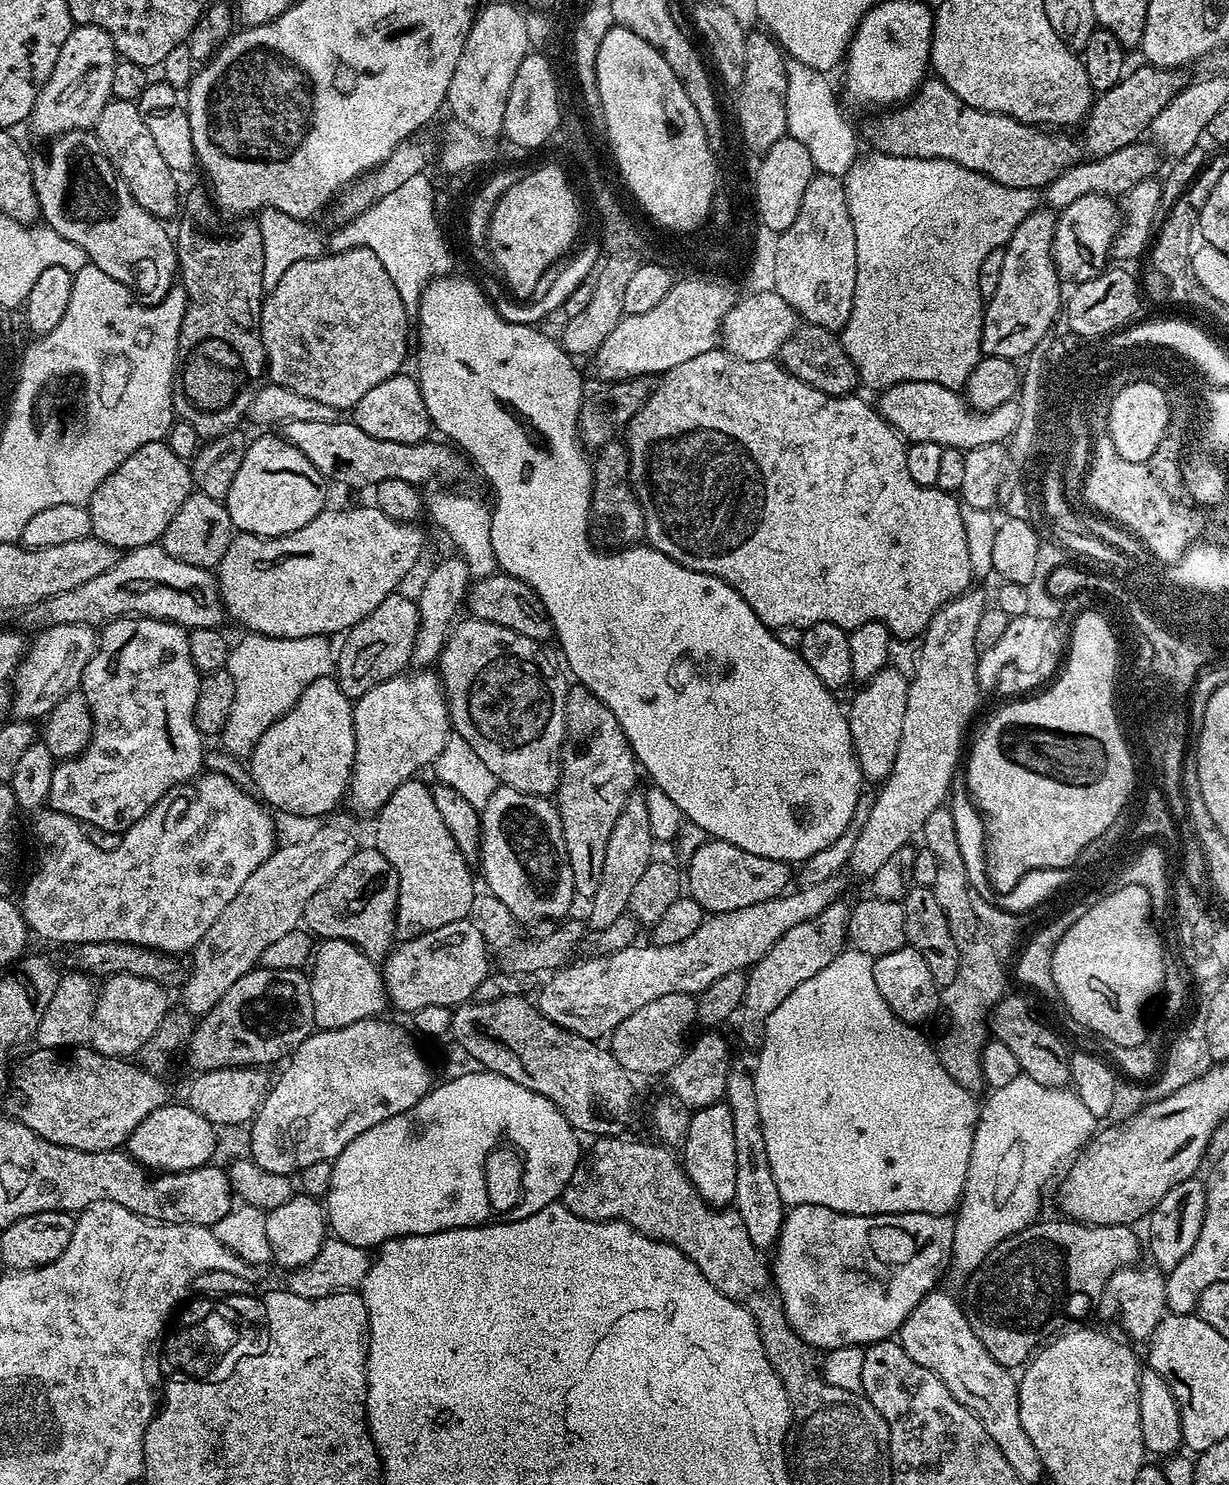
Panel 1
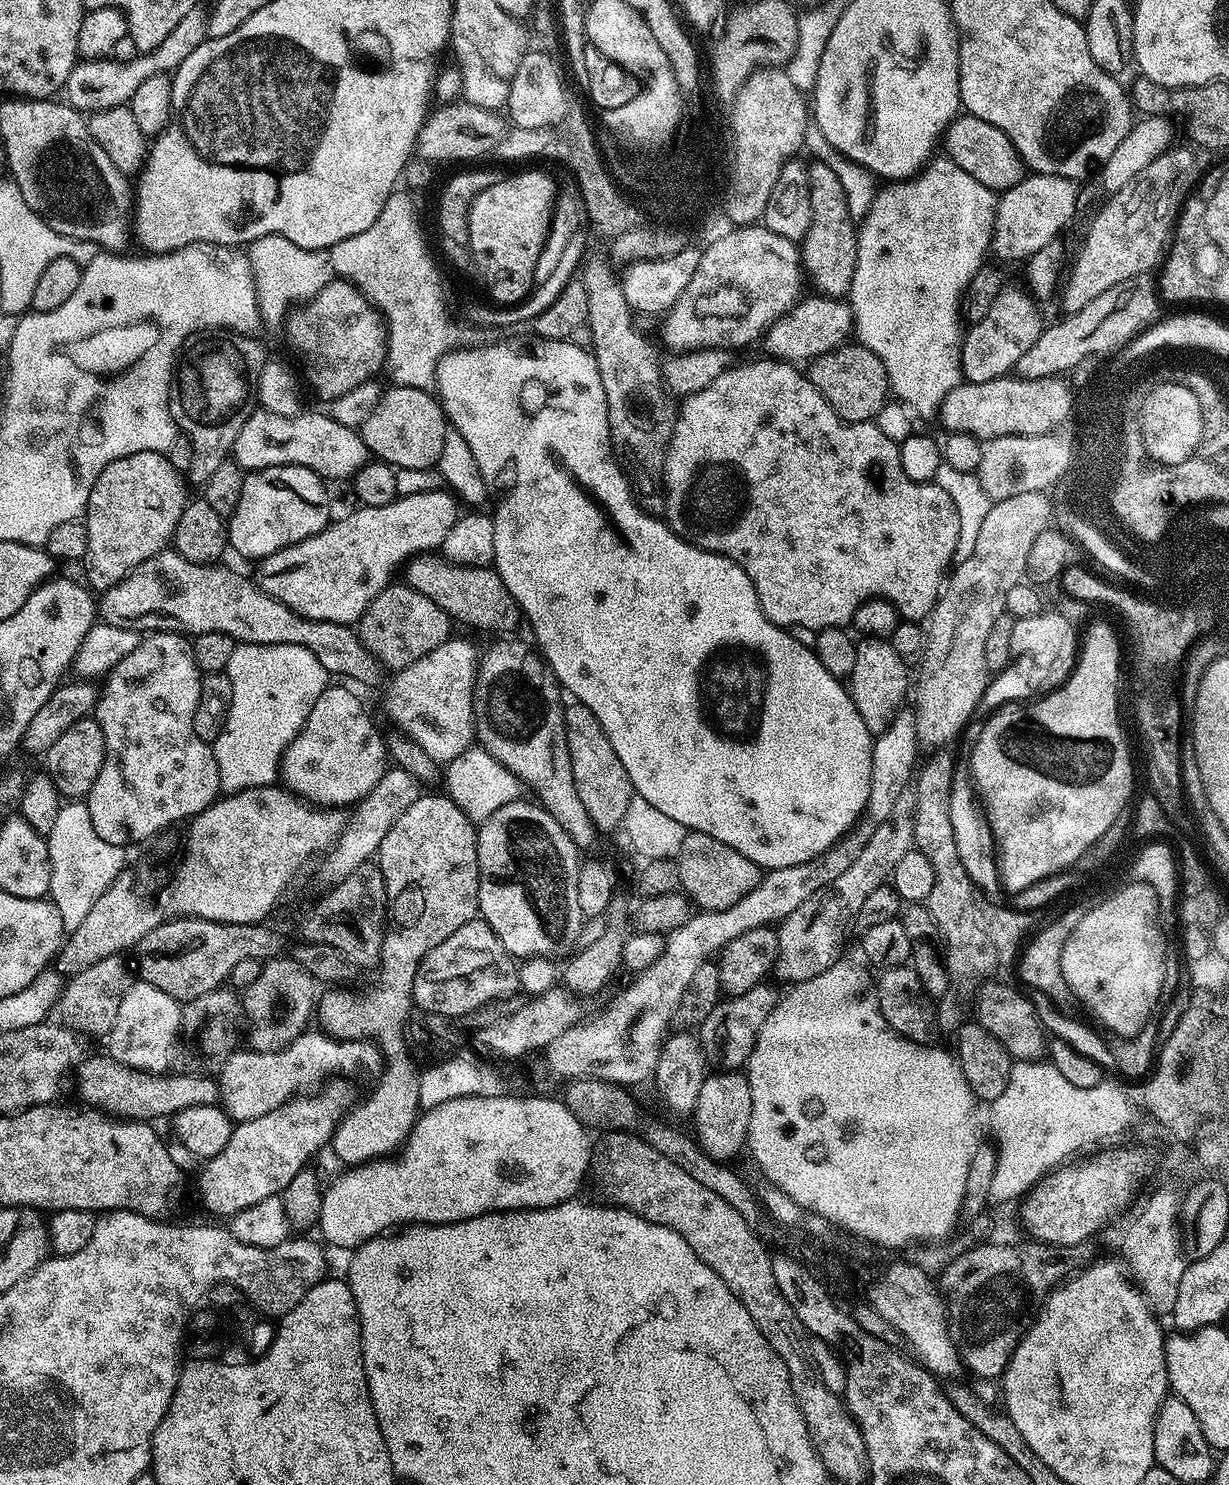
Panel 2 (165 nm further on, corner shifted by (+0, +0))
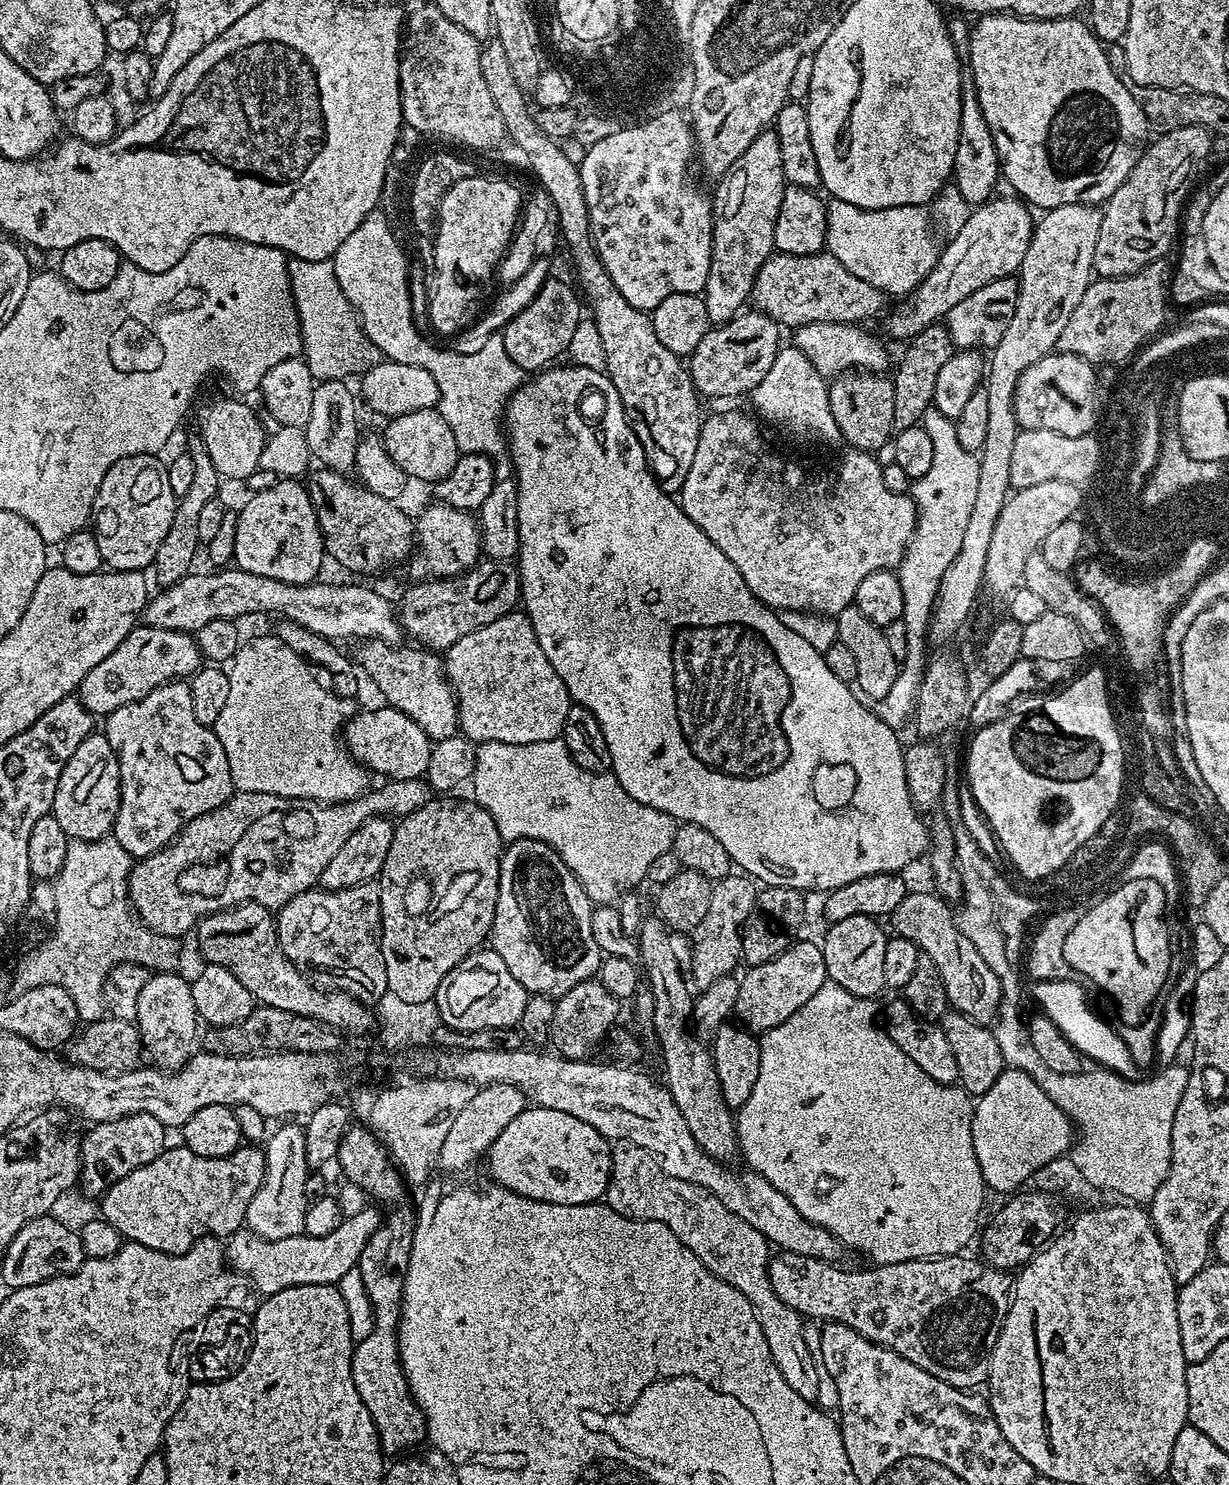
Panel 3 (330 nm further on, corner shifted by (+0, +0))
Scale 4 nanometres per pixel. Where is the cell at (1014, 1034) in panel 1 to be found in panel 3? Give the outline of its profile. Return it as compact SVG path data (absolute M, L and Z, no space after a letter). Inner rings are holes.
M912 890L902 906L898 906L898 910L892 913L890 923L896 927L895 935L913 940L921 953L929 956L934 961L934 966L938 966L938 974L942 974L942 982L946 986L949 1005L971 1020L991 1025L1000 1006L1000 980L994 970L986 966L982 954L974 950L974 942L970 942L970 938L960 932L953 909L948 908L951 908L949 901L935 891Z

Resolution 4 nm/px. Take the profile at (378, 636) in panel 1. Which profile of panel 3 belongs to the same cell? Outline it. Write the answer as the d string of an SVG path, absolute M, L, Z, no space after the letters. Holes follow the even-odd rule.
M481 559L475 568L464 572L461 576L453 576L446 580L421 580L413 583L398 600L398 619L403 631L413 636L417 645L429 650L447 650L458 642L458 638L466 638L474 630L482 626L490 626L498 618L508 612L517 611L520 599L520 569L515 563L507 560Z

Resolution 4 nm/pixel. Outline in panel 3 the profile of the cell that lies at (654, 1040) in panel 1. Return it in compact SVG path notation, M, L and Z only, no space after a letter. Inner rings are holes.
M733 872L713 883L708 911L690 933L693 942L688 974L695 991L704 991L720 977L731 975L736 964L739 965L742 929L753 911L757 893L757 883L740 872Z

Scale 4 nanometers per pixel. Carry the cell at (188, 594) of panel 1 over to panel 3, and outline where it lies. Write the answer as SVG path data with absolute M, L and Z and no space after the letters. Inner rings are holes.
M385 640L363 641L359 645L358 663L364 669L365 677L376 683L387 707L402 710L402 714L414 718L429 740L435 742L457 735L460 707L456 705L452 683L444 674L443 659L435 651L423 646L404 647L388 644Z

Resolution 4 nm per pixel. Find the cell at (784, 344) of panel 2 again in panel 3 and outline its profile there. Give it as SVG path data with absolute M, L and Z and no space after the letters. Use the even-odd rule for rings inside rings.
M993 198L979 206L973 207L968 213L968 220L961 228L955 229L952 242L945 245L941 253L940 261L936 264L935 270L924 279L914 291L903 297L900 313L888 320L888 332L896 340L911 341L912 337L926 330L931 324L943 321L948 312L962 298L970 298L974 290L982 290L990 282L998 282L998 278L1016 276L1019 273L1022 262L1026 258L1026 250L1032 241L1034 231L1033 209L1025 201L1019 198L1012 200L999 200Z

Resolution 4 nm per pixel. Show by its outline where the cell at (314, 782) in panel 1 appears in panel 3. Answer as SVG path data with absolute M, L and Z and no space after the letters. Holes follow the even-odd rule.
M379 706L373 712L357 711L343 725L342 740L356 761L365 768L376 772L380 778L388 780L418 780L427 773L430 766L433 741L428 735L402 710Z

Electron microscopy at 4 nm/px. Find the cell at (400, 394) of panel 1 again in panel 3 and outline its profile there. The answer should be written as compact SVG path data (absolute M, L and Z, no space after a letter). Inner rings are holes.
M436 408L393 416L385 424L388 425L382 429L384 448L389 452L389 458L413 481L435 482L446 478L461 458L460 447L454 440L454 430L450 430L446 418L442 418Z

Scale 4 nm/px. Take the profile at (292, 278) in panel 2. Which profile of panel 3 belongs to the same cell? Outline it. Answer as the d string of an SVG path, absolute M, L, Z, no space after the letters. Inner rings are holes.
M293 257L288 264L292 296L300 320L302 358L315 381L346 380L369 372L384 357L370 342L356 307L342 293L331 260L304 260Z

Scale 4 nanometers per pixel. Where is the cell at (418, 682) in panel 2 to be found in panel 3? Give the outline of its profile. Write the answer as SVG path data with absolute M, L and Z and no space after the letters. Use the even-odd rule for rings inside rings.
M523 611L508 612L502 618L490 622L490 626L482 626L470 634L466 634L466 638L458 638L458 642L454 642L454 646L450 646L443 653L442 659L444 674L452 683L452 688L456 692L456 705L460 707L459 731L469 740L480 744L489 744L490 742L529 744L530 742L550 742L563 733L566 726L566 714L570 714L570 710L574 707L574 701L572 695L566 690L566 682L562 682L562 678L558 678L558 670L554 670L554 666L550 666L550 658L546 658L545 651L539 645L538 634L534 632L530 618Z

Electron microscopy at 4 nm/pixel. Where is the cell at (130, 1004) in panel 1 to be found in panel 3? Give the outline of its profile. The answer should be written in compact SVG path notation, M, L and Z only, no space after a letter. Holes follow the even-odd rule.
M179 971L149 975L146 986L142 986L142 994L138 996L138 1014L134 1021L140 1030L147 1059L155 1067L166 1072L178 1071L193 1056L197 1047L195 1044L198 1017L194 994L191 983L187 979L184 981L180 975Z

